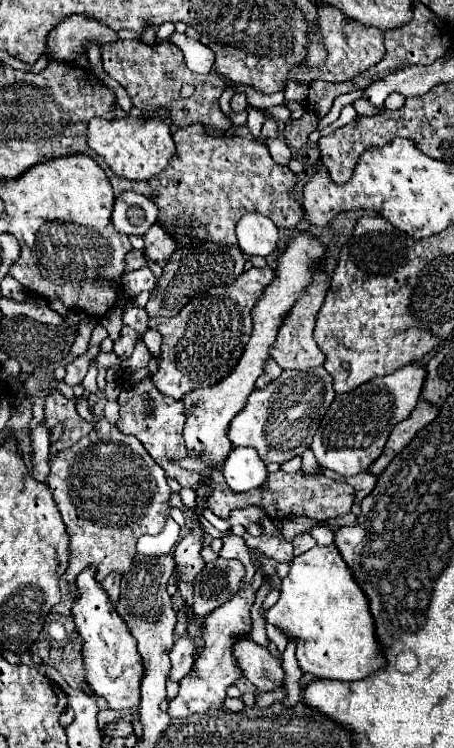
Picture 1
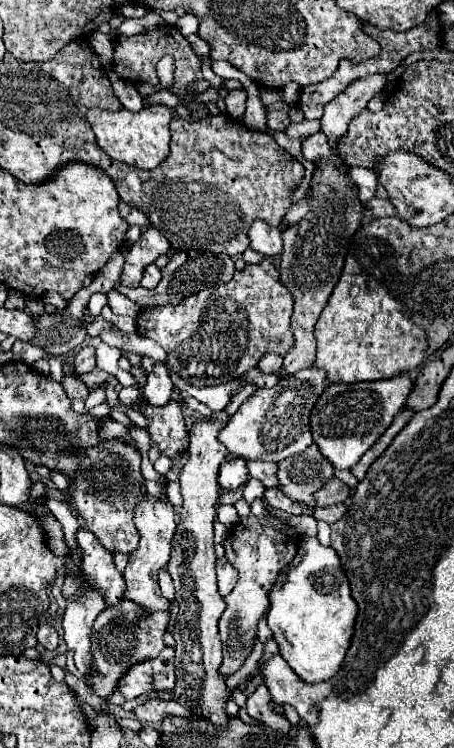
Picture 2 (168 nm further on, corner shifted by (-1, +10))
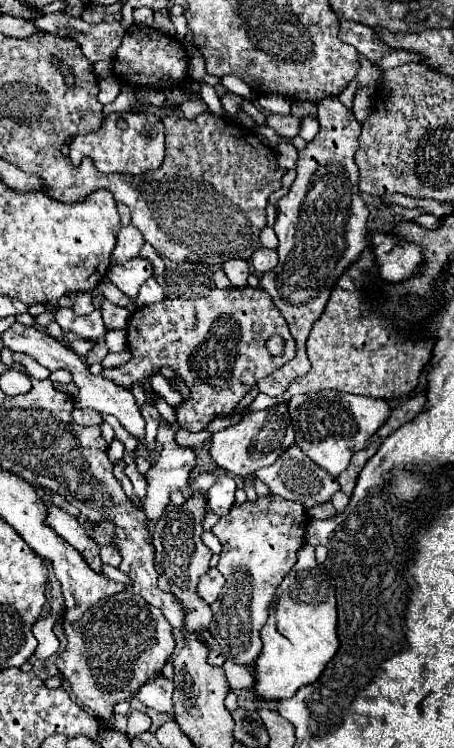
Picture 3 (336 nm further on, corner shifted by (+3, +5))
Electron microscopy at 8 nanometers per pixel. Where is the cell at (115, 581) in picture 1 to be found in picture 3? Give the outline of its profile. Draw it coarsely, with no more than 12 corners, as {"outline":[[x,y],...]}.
{"outline":[[101,547],[101,561],[111,567],[121,565],[115,547]]}

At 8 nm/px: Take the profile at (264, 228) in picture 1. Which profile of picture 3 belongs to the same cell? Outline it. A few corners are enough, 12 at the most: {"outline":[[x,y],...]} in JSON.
{"outline":[[269,247],[255,249],[251,265],[259,273],[277,265],[277,253]]}

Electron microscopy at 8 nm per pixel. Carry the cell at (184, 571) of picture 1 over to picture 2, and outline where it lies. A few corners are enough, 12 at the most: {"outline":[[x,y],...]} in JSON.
{"outline":[[225,412],[189,430],[175,586],[173,698],[227,728],[213,520]]}

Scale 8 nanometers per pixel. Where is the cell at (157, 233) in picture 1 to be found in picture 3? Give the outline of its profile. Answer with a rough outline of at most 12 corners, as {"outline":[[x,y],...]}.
{"outline":[[141,255],[111,265],[107,277],[131,299],[153,275]]}

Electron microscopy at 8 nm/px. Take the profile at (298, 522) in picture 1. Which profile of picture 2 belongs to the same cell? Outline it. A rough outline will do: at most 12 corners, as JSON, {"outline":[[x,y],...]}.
{"outline":[[343,504],[315,508],[315,520],[333,524],[345,514]]}

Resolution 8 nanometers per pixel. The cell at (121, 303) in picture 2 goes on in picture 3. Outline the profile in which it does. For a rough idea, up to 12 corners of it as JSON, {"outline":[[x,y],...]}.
{"outline":[[103,301],[101,313],[107,329],[125,329],[129,309]]}

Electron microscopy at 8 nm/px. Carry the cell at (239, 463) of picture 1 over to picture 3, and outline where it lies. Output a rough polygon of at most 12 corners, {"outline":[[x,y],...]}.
{"outline":[[227,473],[207,491],[213,513],[225,515],[235,503],[235,479]]}

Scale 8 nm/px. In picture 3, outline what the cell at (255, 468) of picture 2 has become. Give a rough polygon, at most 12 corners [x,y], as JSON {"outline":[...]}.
{"outline":[[202,473],[187,488],[186,501],[195,491],[207,492],[214,485],[214,473]]}

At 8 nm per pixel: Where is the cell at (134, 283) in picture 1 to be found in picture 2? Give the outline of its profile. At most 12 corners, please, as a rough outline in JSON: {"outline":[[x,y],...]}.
{"outline":[[155,264],[147,266],[141,286],[153,290],[161,280],[161,270]]}

